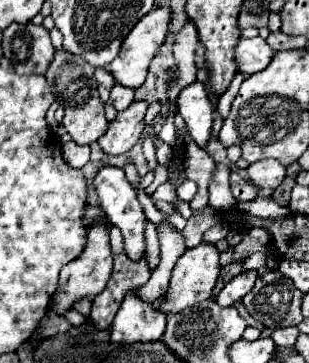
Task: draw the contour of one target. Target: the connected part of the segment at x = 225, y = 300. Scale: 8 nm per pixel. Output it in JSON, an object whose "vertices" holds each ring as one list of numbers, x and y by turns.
{"vertices":[[247,270,247,272,239,272,231,282,227,282,223,286,223,290,217,294,217,304,219,306,233,306,235,300,241,300,241,296,245,296,253,284,257,280,257,270]]}

